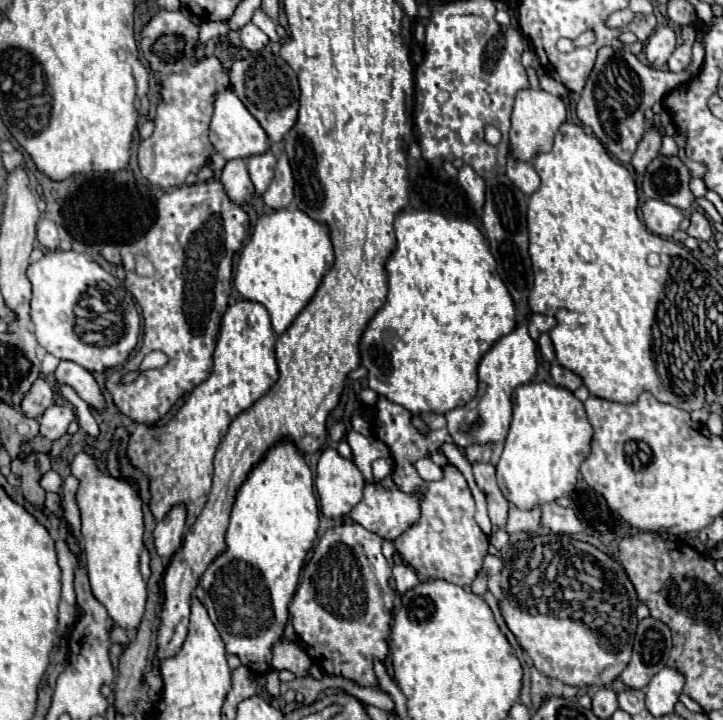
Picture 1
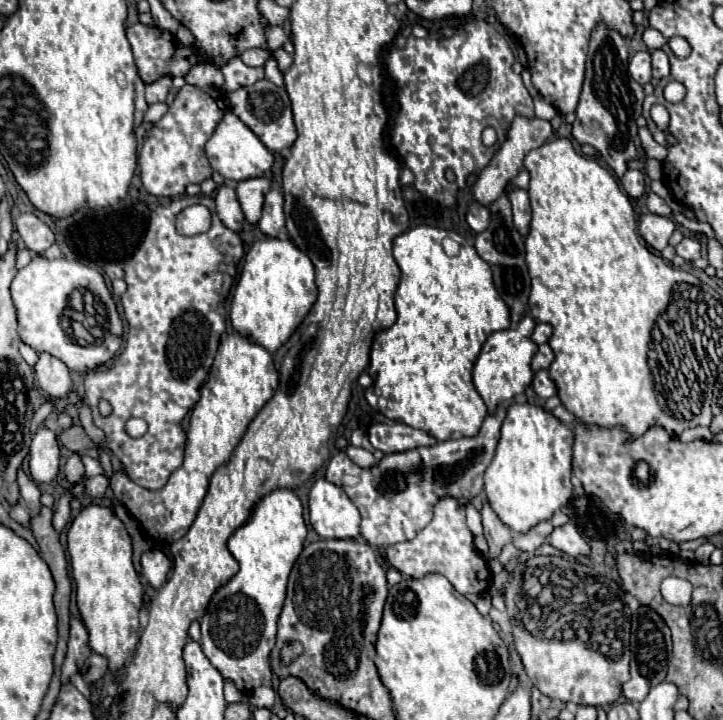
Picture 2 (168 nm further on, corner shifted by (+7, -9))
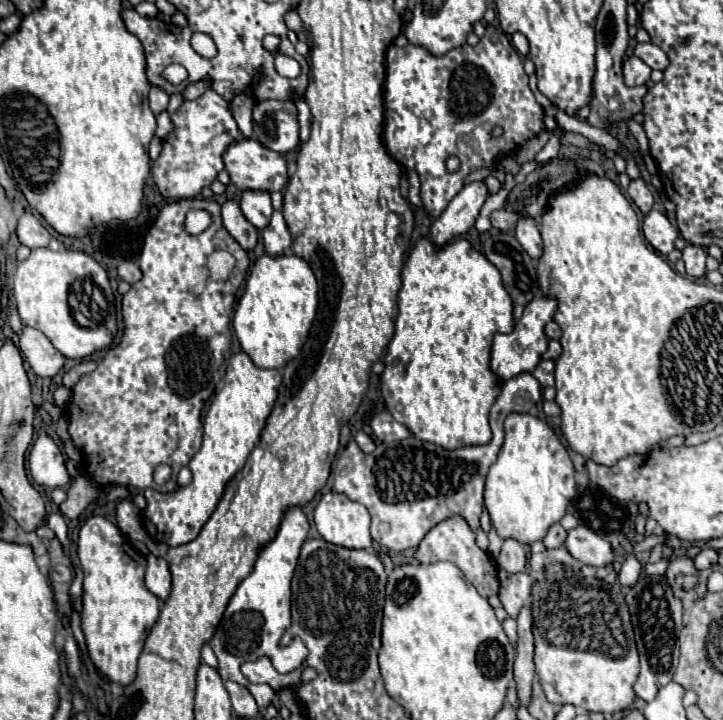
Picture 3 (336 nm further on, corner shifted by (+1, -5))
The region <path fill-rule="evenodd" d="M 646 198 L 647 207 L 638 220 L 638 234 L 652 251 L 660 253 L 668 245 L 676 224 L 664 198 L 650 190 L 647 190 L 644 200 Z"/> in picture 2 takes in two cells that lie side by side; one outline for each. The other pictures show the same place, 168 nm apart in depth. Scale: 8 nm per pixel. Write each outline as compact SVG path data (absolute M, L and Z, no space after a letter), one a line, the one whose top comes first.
M647 190L644 200L647 198L647 207L644 207L645 211L652 214L658 214L658 216L672 217L672 210L667 205L667 202L661 196L655 194L650 190Z
M643 211L638 220L638 234L652 251L660 253L668 245L670 236L676 230L675 226L673 217Z

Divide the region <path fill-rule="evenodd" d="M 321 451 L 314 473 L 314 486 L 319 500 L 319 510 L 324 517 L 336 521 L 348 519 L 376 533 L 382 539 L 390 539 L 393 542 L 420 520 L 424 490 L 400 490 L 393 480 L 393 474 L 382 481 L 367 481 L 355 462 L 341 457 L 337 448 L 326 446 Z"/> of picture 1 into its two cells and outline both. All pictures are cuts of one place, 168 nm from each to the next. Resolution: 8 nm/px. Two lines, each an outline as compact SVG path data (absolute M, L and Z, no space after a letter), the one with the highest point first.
M323 447L317 469L314 473L314 486L319 500L319 510L329 520L346 519L353 507L363 499L363 490L366 489L367 479L356 467L355 462L348 461L338 454L337 448Z
M393 474L387 476L382 481L366 481L366 489L363 490L363 499L353 507L352 512L346 519L356 522L364 529L376 533L382 539L393 541L400 537L404 531L408 531L412 525L415 525L421 517L421 499L424 490L405 491L398 488L393 480Z

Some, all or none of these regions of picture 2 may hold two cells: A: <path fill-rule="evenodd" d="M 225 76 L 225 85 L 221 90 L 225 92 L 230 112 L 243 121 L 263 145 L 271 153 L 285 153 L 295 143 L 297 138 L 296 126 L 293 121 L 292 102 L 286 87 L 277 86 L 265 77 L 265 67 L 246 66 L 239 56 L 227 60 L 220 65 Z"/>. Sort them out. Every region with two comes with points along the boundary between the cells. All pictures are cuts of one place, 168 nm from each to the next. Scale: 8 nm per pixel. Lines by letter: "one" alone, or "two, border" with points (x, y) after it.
A: two, border (264, 77), (255, 80), (251, 84), (242, 85), (235, 90), (225, 93)

